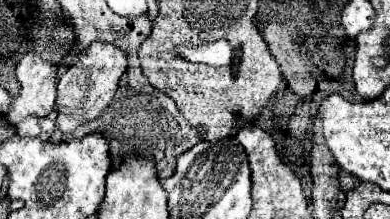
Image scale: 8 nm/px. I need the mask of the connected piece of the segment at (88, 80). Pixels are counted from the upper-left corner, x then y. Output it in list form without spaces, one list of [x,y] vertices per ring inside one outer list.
[[[93,42],[87,48],[87,52],[83,52],[81,58],[57,82],[57,104],[55,104],[57,124],[55,128],[61,134],[71,134],[75,128],[87,126],[89,122],[93,122],[93,118],[101,116],[109,108],[125,70],[127,70],[127,58],[123,50],[111,44],[105,44],[105,42]]]

